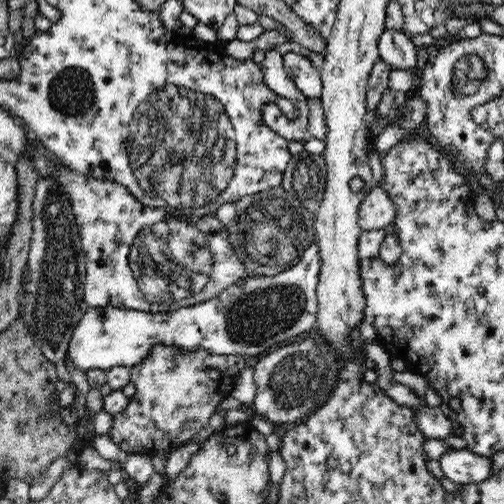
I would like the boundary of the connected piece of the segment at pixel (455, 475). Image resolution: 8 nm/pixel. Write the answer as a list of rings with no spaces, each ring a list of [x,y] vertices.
[[[450,447],[438,461],[446,478],[460,485],[478,484],[494,474],[494,463],[490,457],[466,449]]]

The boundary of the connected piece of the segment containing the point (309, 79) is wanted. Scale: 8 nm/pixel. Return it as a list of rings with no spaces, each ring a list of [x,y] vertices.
[[[289,51],[283,55],[284,70],[288,73],[288,76],[296,83],[296,86],[304,93],[306,98],[321,98],[321,92],[323,89],[321,83],[320,69],[314,67],[310,61],[303,55]]]

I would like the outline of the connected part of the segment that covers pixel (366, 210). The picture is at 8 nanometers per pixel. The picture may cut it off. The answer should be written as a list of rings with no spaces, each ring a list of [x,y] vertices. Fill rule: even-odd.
[[[380,185],[372,188],[359,208],[359,225],[362,231],[382,230],[393,224],[396,209]]]

